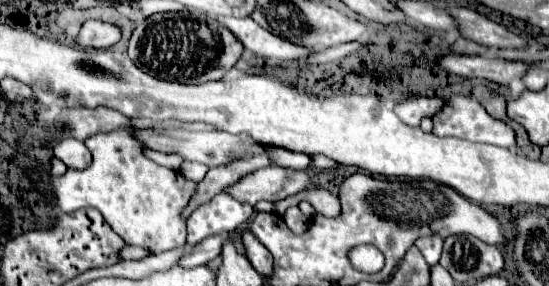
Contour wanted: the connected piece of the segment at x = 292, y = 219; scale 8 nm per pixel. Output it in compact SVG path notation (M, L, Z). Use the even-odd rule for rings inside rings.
M291 207L291 209L287 209L287 213L283 215L283 219L285 219L285 223L287 223L287 227L295 233L295 235L301 235L301 233L305 233L305 229L307 229L307 225L309 225L309 221L301 215L301 211L297 209L297 207Z

